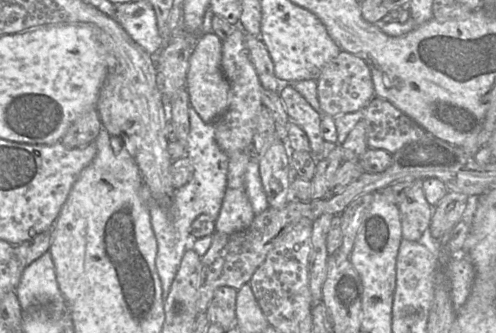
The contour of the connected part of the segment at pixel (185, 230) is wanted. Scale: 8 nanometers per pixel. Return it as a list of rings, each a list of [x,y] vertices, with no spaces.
[[[189,106],[190,131],[186,141],[186,156],[193,166],[191,179],[175,190],[168,208],[152,203],[149,206],[151,226],[157,242],[155,266],[160,278],[163,301],[167,297],[188,244],[191,241],[190,227],[201,214],[217,220],[227,187],[228,155],[215,140],[213,123],[204,122],[195,109]]]

